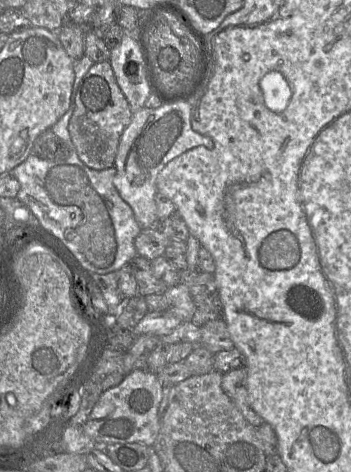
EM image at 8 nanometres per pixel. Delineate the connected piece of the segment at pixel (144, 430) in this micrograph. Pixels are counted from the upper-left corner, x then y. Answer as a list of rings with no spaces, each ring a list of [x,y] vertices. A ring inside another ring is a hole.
[[[134,369],[121,383],[102,392],[82,428],[97,444],[139,442],[153,447],[161,425],[159,404],[160,386],[156,374]]]

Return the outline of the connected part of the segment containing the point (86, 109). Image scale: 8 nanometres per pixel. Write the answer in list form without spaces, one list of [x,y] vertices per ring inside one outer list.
[[[110,62],[94,63],[78,87],[76,106],[68,124],[79,159],[94,170],[113,167],[122,133],[131,119],[132,110],[116,82]]]

